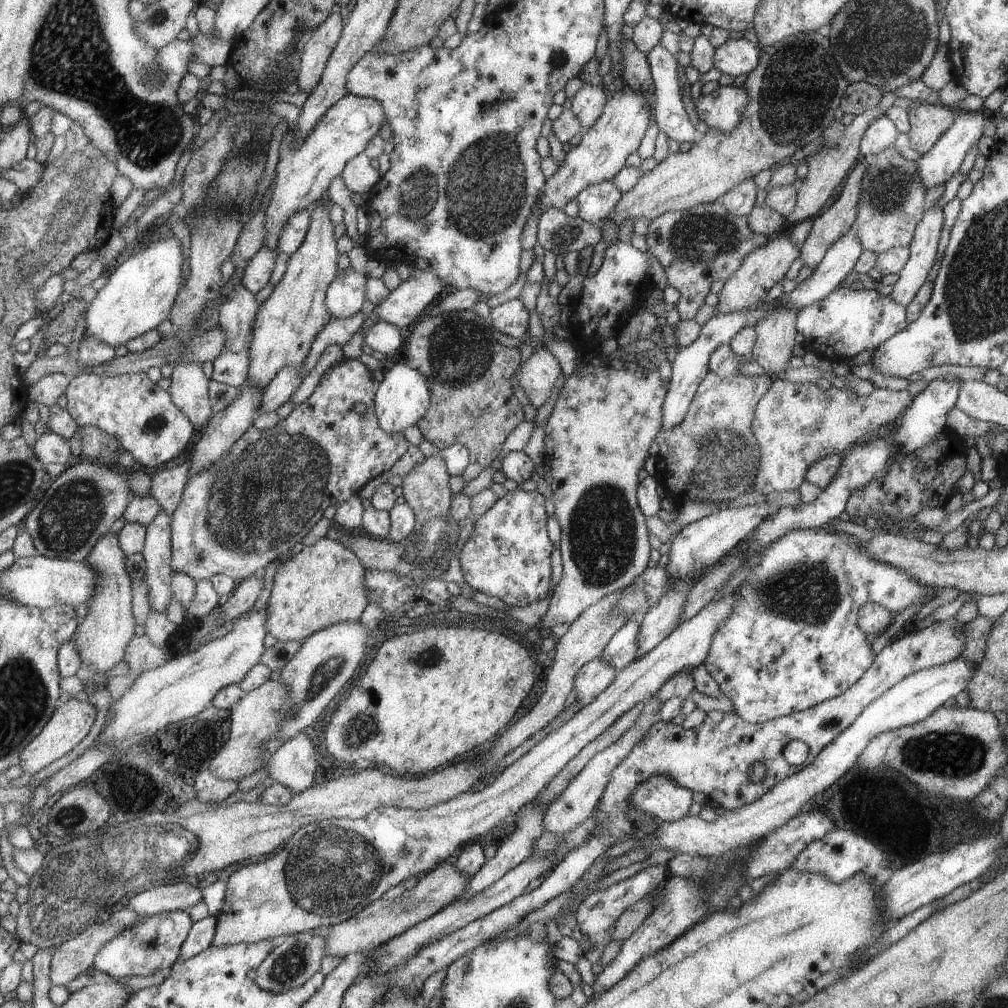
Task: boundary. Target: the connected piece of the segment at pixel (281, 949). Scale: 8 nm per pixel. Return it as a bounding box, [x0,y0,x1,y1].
[254,930,324,994]

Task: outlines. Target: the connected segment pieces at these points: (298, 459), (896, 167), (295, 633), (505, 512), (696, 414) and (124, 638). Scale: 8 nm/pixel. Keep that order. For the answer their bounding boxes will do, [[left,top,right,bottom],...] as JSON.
[[171,359,408,582],[854,147,927,254],[266,537,369,643],[460,491,555,607],[651,371,773,505],[73,533,134,673]]

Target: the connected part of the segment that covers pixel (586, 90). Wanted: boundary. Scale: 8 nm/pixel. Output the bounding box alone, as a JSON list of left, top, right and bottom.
[571,82,607,130]

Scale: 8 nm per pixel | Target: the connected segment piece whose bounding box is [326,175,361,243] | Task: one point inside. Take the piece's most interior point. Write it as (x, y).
(339, 195)

